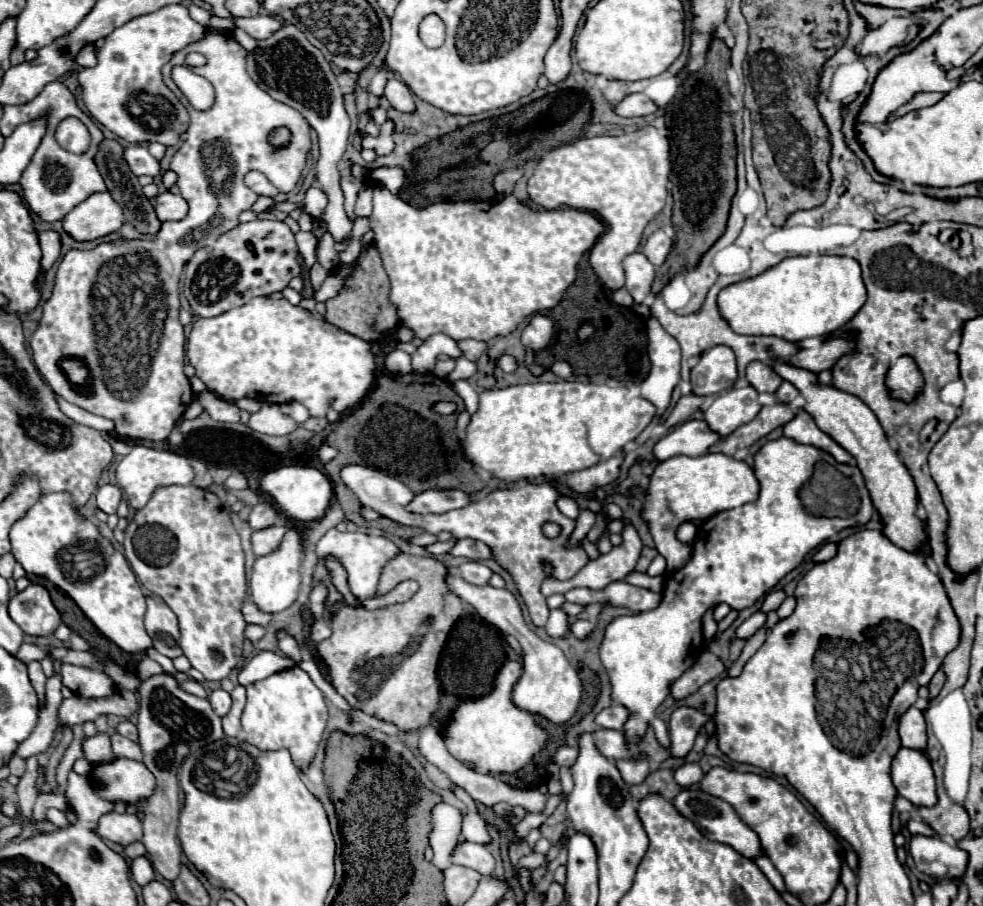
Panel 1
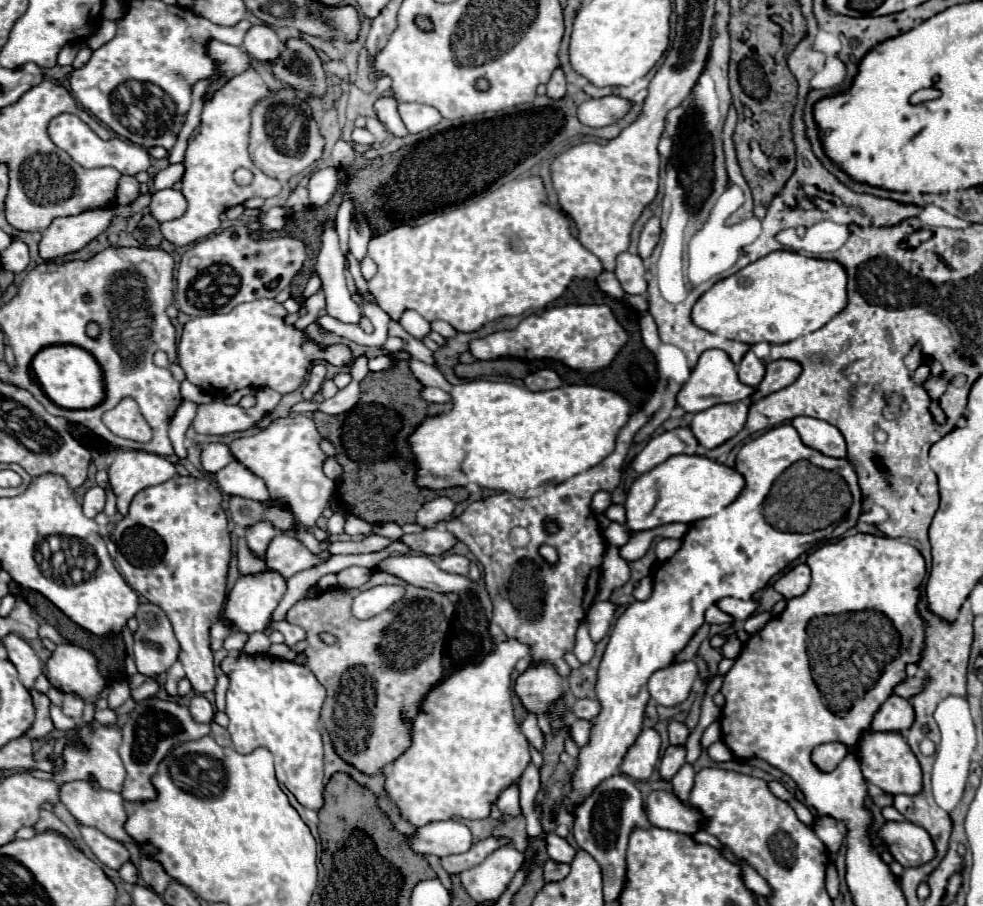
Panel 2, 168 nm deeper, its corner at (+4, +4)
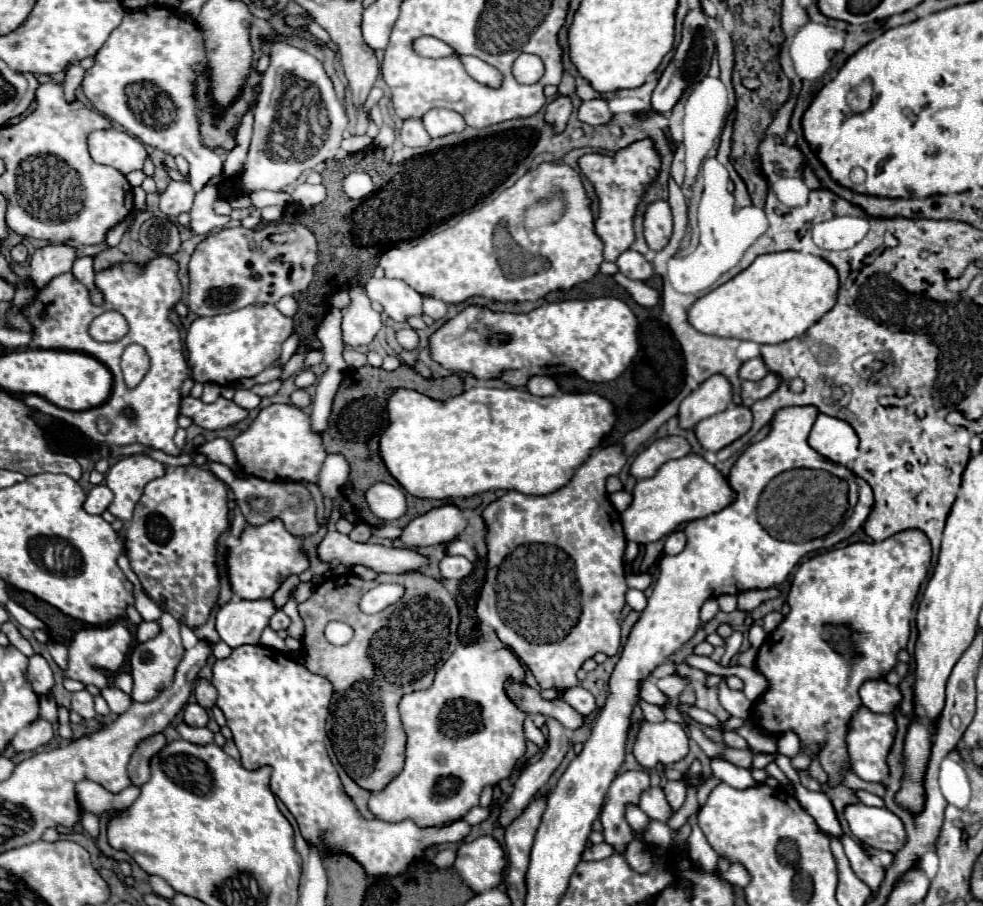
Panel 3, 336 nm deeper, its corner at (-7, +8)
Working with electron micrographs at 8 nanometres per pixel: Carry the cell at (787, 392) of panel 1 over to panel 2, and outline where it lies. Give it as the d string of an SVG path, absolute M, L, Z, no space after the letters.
M706 350L700 360L698 366L692 370L690 380L680 388L678 396L676 396L676 404L690 414L698 414L706 408L712 408L716 404L724 404L724 402L738 402L750 396L750 392L754 392L754 388L742 384L738 380L736 368L732 364L732 360L722 352L722 350Z

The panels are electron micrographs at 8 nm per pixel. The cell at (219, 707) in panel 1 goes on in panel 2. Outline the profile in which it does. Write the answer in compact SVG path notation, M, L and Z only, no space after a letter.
M194 696L194 698L190 700L188 708L190 708L192 718L194 718L196 722L200 722L200 724L210 724L212 718L214 718L214 706L212 706L212 702L208 702L204 696Z

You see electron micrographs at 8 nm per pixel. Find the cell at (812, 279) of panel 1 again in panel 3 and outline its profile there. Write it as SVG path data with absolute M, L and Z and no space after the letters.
M785 250L759 256L747 270L701 296L689 310L689 322L703 334L779 344L803 336L837 302L837 270L815 254Z

